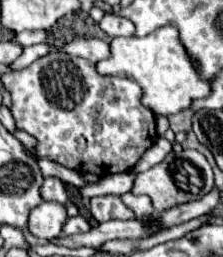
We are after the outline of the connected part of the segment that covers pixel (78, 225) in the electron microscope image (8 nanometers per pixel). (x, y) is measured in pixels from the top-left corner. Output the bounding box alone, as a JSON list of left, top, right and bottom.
[63,215,91,235]

